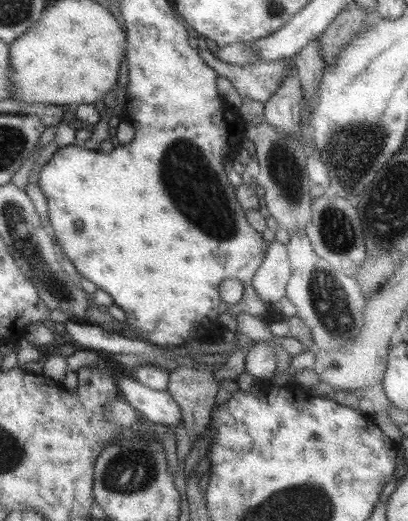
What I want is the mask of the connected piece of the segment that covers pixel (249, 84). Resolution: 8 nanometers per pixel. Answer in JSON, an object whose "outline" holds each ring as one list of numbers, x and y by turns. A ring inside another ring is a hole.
{"outline":[[197,48,196,51,218,76,230,81,241,99,252,99,260,103,264,103,274,93,289,70,289,58,235,66,210,55,204,48]]}

